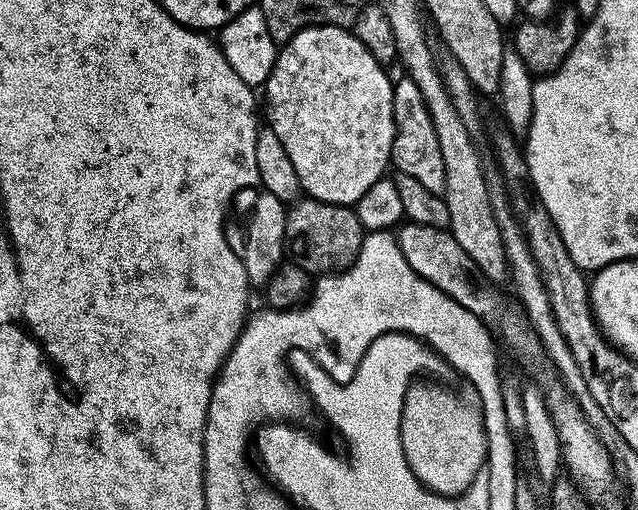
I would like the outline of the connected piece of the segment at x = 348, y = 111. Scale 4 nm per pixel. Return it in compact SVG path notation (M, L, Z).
M314 24L313 27L303 27L295 33L293 37L290 38L286 44L280 45L279 51L277 53L277 61L275 62L275 66L271 70L271 74L265 79L265 83L263 85L263 91L265 91L265 108L269 111L269 120L267 120L268 127L273 128L275 130L275 134L279 134L279 142L283 142L283 150L287 150L287 158L291 158L291 166L295 166L295 174L299 174L299 182L301 183L302 189L312 199L314 200L322 200L323 202L327 202L328 204L343 204L346 206L356 205L357 200L359 198L363 198L363 194L367 194L367 190L371 190L371 186L375 186L375 182L379 179L382 179L386 175L385 167L388 169L391 164L391 157L393 154L393 86L394 81L392 79L389 80L389 76L386 69L383 67L380 62L376 60L367 50L367 46L363 46L363 42L359 42L359 38L354 36L352 31L348 28L341 28L335 25L325 25L325 24Z

